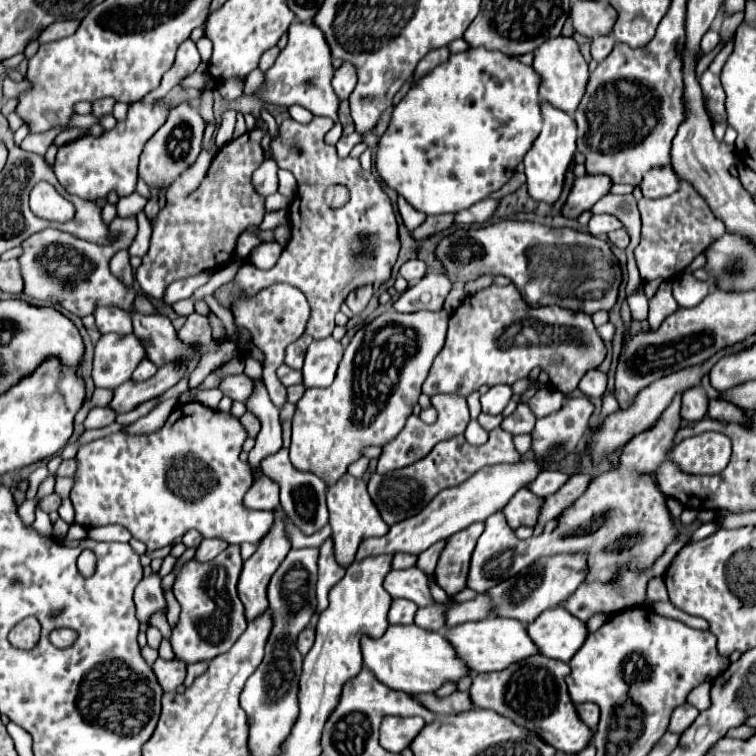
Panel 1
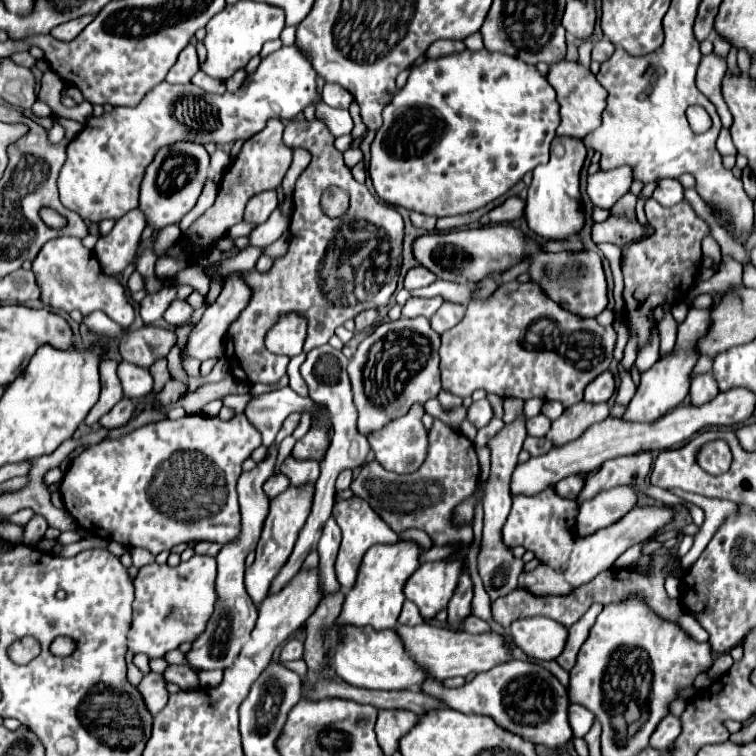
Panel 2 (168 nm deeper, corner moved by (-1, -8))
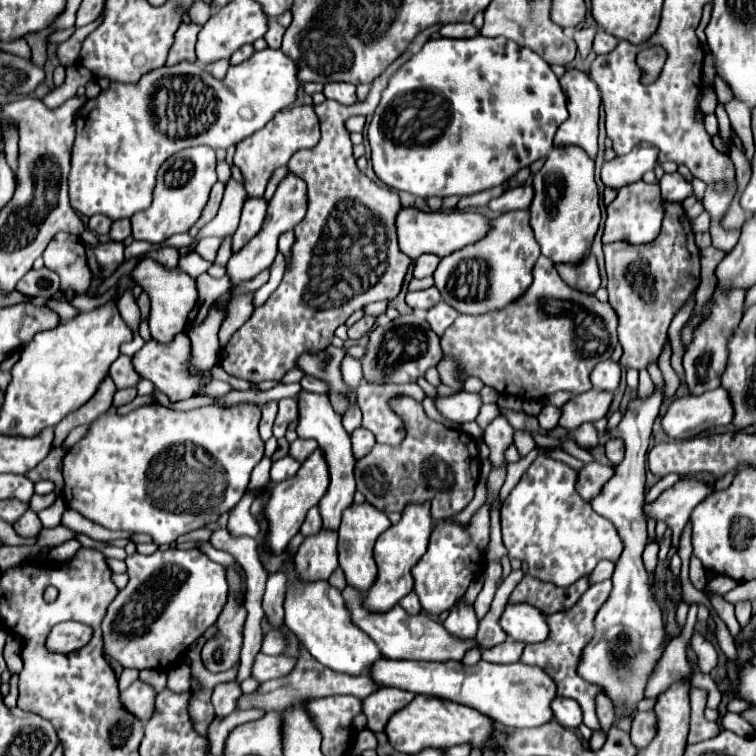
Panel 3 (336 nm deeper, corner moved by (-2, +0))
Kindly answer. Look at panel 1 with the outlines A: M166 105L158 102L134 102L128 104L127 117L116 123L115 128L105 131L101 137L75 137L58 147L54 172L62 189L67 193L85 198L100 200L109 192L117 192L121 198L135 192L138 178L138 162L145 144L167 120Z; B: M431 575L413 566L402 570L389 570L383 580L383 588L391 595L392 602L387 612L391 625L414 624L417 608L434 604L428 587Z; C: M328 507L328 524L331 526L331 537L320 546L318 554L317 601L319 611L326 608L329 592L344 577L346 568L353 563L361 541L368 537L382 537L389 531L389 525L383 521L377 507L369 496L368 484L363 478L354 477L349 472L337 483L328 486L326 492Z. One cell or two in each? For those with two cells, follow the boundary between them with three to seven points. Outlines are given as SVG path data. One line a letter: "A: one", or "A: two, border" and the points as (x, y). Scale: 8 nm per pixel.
A: one
B: two, border (392, 598), (406, 598), (418, 607)
C: two, border (330, 538), (334, 558), (345, 568)

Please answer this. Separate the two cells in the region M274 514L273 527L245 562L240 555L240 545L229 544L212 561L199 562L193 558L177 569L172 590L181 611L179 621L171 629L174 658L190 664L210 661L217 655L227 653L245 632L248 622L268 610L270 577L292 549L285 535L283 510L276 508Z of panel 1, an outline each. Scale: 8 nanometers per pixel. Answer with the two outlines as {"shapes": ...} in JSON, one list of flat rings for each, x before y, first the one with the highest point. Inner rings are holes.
{"shapes":[[[276,508,275,523,267,533,267,536,258,543,258,547,249,557,243,562,243,567,237,584,237,592,239,600,243,603,245,620,250,622,265,613,268,610,268,585,270,577,273,576,278,565,285,559,287,553,292,549,290,541,288,541,284,530,284,514,281,508]],[[229,544,212,561,199,562,193,558,177,569,172,590,181,611,179,621,171,629,174,658,189,664,210,661,232,649,235,641,245,632,248,621,237,592,243,562,240,545]]]}

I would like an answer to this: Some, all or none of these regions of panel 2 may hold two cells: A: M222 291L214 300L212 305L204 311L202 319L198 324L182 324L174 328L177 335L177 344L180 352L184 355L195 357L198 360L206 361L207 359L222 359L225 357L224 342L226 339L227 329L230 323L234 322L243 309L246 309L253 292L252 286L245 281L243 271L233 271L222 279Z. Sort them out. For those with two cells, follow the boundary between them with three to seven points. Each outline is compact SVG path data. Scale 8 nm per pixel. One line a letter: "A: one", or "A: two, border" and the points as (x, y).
A: two, border (195, 325), (188, 335), (184, 353)

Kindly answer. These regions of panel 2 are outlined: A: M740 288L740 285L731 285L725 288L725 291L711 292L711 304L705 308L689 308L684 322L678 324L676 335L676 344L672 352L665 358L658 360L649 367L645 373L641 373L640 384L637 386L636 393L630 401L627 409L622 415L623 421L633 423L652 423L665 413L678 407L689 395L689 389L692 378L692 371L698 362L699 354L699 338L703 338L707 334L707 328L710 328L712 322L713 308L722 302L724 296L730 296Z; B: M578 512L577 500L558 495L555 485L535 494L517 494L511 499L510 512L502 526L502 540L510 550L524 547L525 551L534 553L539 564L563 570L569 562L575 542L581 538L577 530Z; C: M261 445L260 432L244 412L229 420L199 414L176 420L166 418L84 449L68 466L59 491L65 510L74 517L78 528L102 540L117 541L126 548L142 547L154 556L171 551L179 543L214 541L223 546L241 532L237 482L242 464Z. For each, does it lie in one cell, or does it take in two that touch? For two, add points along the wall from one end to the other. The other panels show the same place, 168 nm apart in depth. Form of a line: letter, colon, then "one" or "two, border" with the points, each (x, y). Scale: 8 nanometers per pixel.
A: one
B: one
C: one

